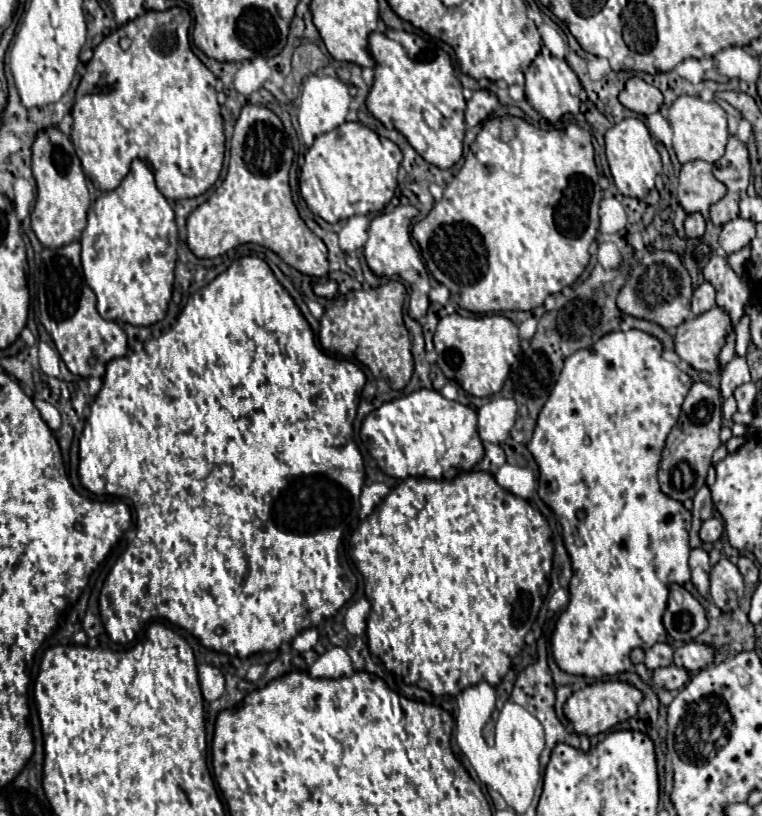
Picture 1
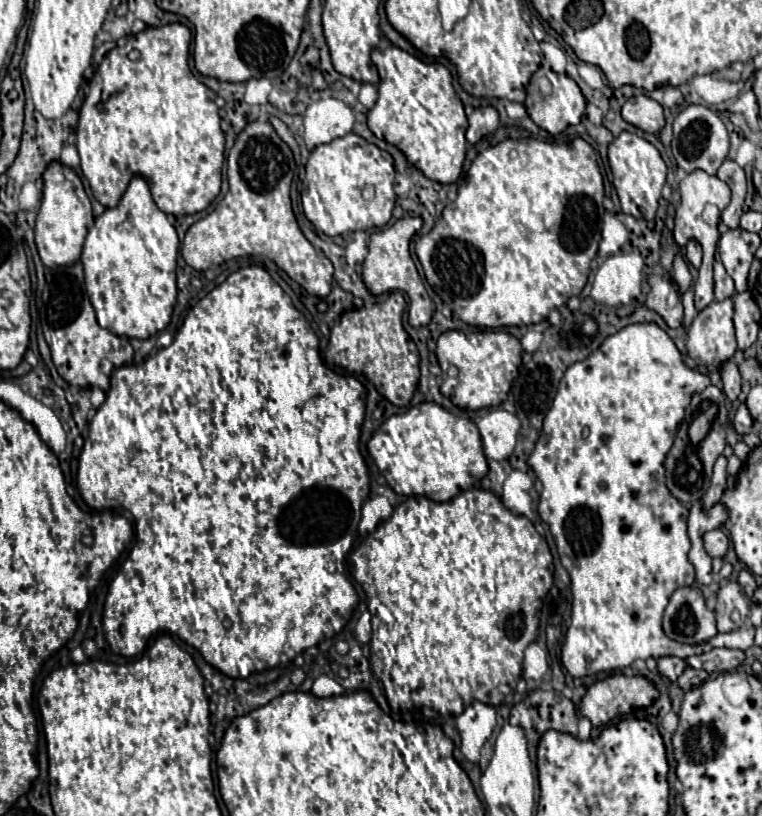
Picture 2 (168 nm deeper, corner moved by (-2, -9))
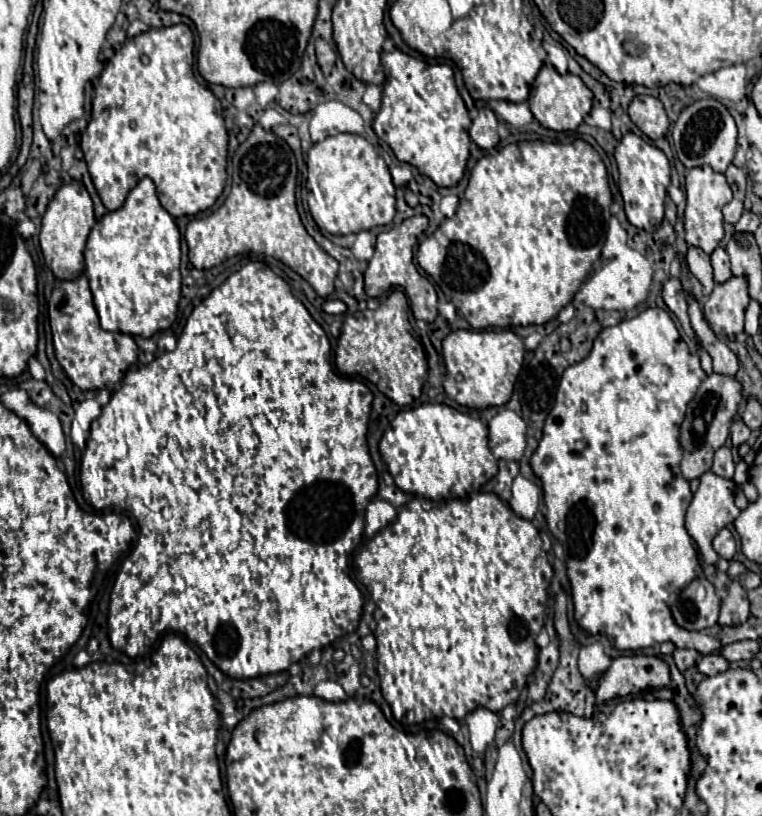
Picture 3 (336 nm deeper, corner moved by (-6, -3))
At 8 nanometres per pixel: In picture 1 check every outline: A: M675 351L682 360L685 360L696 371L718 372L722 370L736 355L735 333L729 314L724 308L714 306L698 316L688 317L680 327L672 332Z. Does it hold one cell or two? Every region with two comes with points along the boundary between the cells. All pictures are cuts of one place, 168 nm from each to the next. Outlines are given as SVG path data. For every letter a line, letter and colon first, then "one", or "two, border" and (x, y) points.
A: two, border (732, 333), (726, 337), (720, 348), (717, 357), (718, 368)

